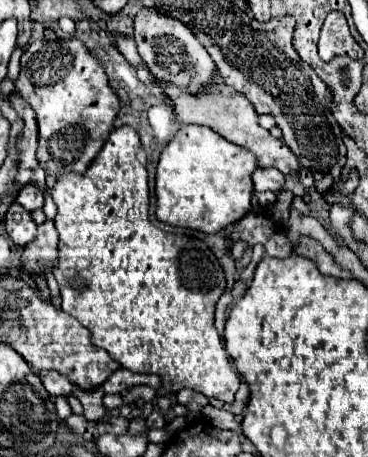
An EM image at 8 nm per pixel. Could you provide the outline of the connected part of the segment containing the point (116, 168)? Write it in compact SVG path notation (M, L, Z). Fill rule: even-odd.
M130 125L114 129L86 173L66 173L50 191L58 215L60 253L54 277L62 293L62 311L92 331L92 343L106 349L122 367L136 373L156 373L164 389L190 387L226 403L234 401L240 375L226 357L224 343L214 327L214 305L224 293L226 279L210 247L196 239L158 229L148 217L148 175L138 161L140 139Z

